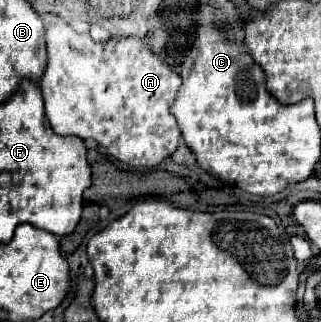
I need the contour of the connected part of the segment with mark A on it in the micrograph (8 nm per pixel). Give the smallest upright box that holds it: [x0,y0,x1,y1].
[40,21,180,167]

